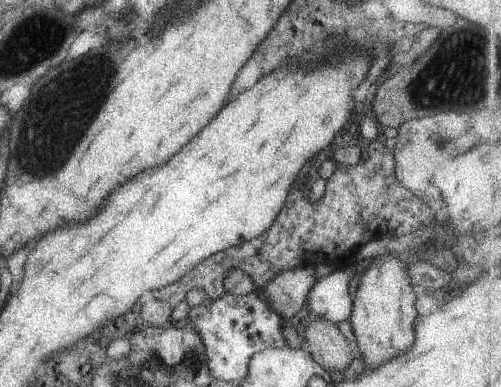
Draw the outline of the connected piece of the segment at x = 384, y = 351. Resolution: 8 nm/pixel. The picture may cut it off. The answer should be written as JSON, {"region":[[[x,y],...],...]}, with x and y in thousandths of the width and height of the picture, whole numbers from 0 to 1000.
{"region":[[[762,659],[745,669],[745,680],[719,711],[697,817],[709,871],[709,915],[737,951],[750,951],[824,891],[824,824],[832,814],[824,783],[836,755],[816,736],[816,713],[808,700],[812,687],[792,659]]]}

